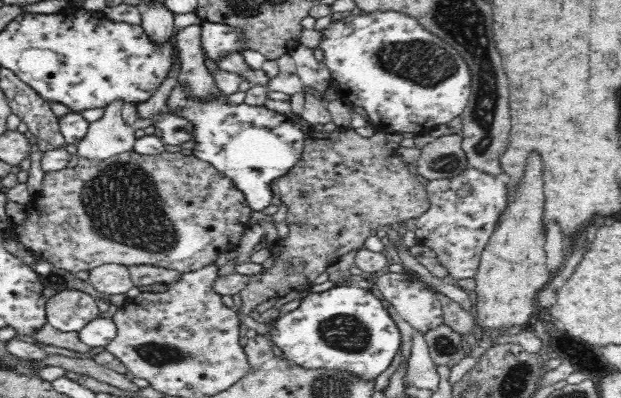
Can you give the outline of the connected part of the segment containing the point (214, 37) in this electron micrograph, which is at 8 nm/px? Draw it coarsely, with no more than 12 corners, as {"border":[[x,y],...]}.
{"border":[[202,24],[202,52],[218,62],[247,49],[231,26]]}

